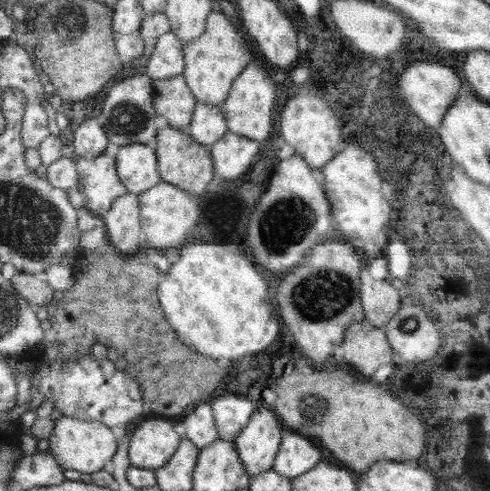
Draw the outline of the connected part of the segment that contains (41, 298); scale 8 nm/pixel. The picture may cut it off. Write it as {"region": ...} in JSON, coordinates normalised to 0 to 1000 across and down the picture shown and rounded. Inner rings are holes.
{"region":[[[35,552],[22,566],[22,574],[39,601],[69,625],[110,621],[112,591],[94,574],[90,564]]]}

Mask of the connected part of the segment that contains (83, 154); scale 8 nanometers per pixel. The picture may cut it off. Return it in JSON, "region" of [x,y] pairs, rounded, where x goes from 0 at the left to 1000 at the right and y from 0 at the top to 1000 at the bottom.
{"region":[[[194,238],[173,240],[141,293],[141,312],[153,322],[196,322],[222,303],[229,303],[222,275]]]}

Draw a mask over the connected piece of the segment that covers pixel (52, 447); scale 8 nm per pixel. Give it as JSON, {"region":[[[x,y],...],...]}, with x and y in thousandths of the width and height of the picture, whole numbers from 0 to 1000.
{"region":[[[124,843],[112,864],[112,878],[100,892],[100,919],[133,957],[198,963],[224,951],[227,937],[241,923],[245,880],[214,866],[210,857],[180,857]]]}

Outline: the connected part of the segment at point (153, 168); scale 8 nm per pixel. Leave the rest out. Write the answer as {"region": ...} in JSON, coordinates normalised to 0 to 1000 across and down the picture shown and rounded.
{"region":[[[276,291],[235,303],[241,350],[261,391],[288,397],[331,373],[316,301]]]}

